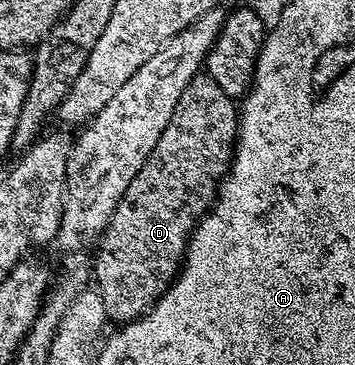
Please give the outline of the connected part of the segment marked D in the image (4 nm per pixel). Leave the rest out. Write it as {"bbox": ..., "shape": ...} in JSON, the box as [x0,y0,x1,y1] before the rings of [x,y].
{"bbox":[92,71,240,327],"shape":[[[205,71],[195,73],[193,79],[188,83],[188,87],[184,87],[184,95],[180,95],[180,103],[176,103],[176,111],[172,111],[172,119],[168,119],[168,127],[164,127],[164,135],[160,135],[160,143],[156,143],[152,155],[148,155],[148,159],[144,163],[142,171],[136,175],[136,179],[132,179],[132,183],[128,183],[128,191],[124,191],[116,211],[111,215],[110,222],[106,224],[106,228],[97,242],[97,244],[99,243],[98,254],[94,257],[94,269],[92,265],[92,281],[98,294],[104,299],[107,322],[121,327],[128,324],[129,321],[140,319],[160,300],[170,288],[170,282],[178,276],[186,255],[186,242],[190,240],[194,226],[206,216],[210,206],[214,204],[214,199],[218,196],[218,186],[222,178],[230,171],[230,163],[234,159],[234,147],[238,144],[239,116],[240,109],[235,98],[224,95],[224,91],[216,83],[216,79],[212,79]]]}

